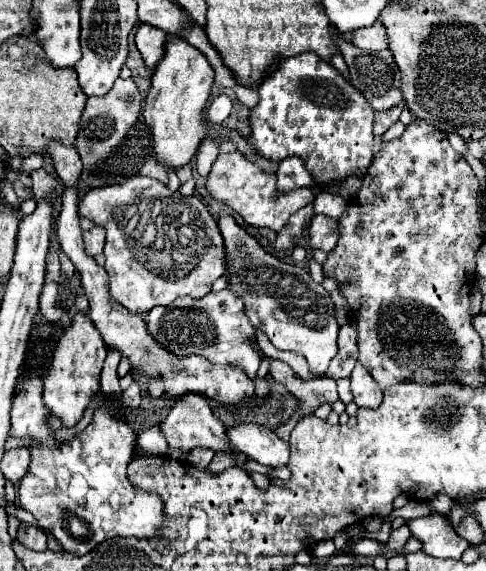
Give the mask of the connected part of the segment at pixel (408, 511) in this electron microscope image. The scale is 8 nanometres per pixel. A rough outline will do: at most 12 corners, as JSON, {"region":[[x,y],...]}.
{"region":[[411,499],[400,509],[394,509],[384,520],[397,517],[405,520],[431,514],[426,504]]}

